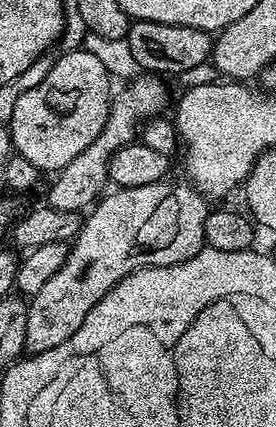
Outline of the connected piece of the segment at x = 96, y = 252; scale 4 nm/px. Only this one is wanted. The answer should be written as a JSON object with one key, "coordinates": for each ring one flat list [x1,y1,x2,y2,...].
{"coordinates":[[162,182,159,184,148,184,147,186,135,186,134,188,117,188,116,190,113,190,113,193,110,191,108,194,102,195,100,199,92,205,91,211,84,217,82,228,68,245,69,253,65,259,65,264,55,274,51,274,51,278,47,278,47,282,41,287,39,294,35,294,28,301,29,321,27,322,27,334,25,335,26,353,36,354,38,352,46,352,55,346,59,346,63,342,67,342,71,338,71,334,75,334,75,330,79,330,79,326,83,326,87,314,91,314,93,307,95,307,95,305,97,305,123,277,130,276,131,273,137,272,141,268,158,268,159,266,178,264,187,258,191,258,195,254,199,254,199,250,206,247,205,219,211,210,211,204,208,204,208,202,205,201,191,185,169,183,170,182]]}

